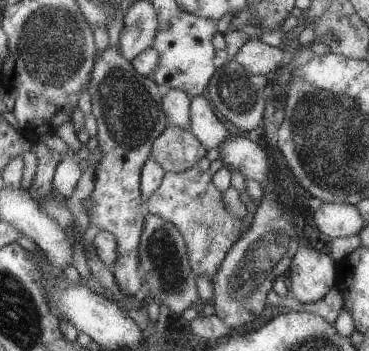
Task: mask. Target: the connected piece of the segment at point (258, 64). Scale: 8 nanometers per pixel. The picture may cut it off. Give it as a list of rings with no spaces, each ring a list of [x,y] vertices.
[[[258,39],[247,41],[239,49],[234,60],[247,69],[249,75],[267,75],[277,72],[284,63],[283,50],[271,47]]]

